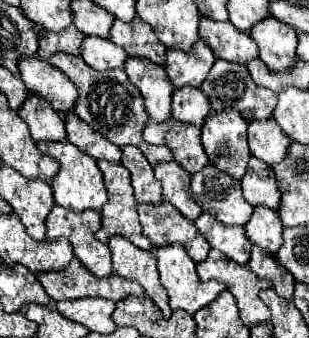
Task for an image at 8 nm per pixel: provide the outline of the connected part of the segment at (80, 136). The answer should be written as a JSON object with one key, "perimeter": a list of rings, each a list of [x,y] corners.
{"perimeter":[[[65,114],[65,126],[67,126],[67,140],[75,144],[79,150],[89,154],[95,160],[109,160],[113,164],[121,162],[121,148],[111,144],[107,138],[99,136],[89,124],[79,120],[79,116]]]}

